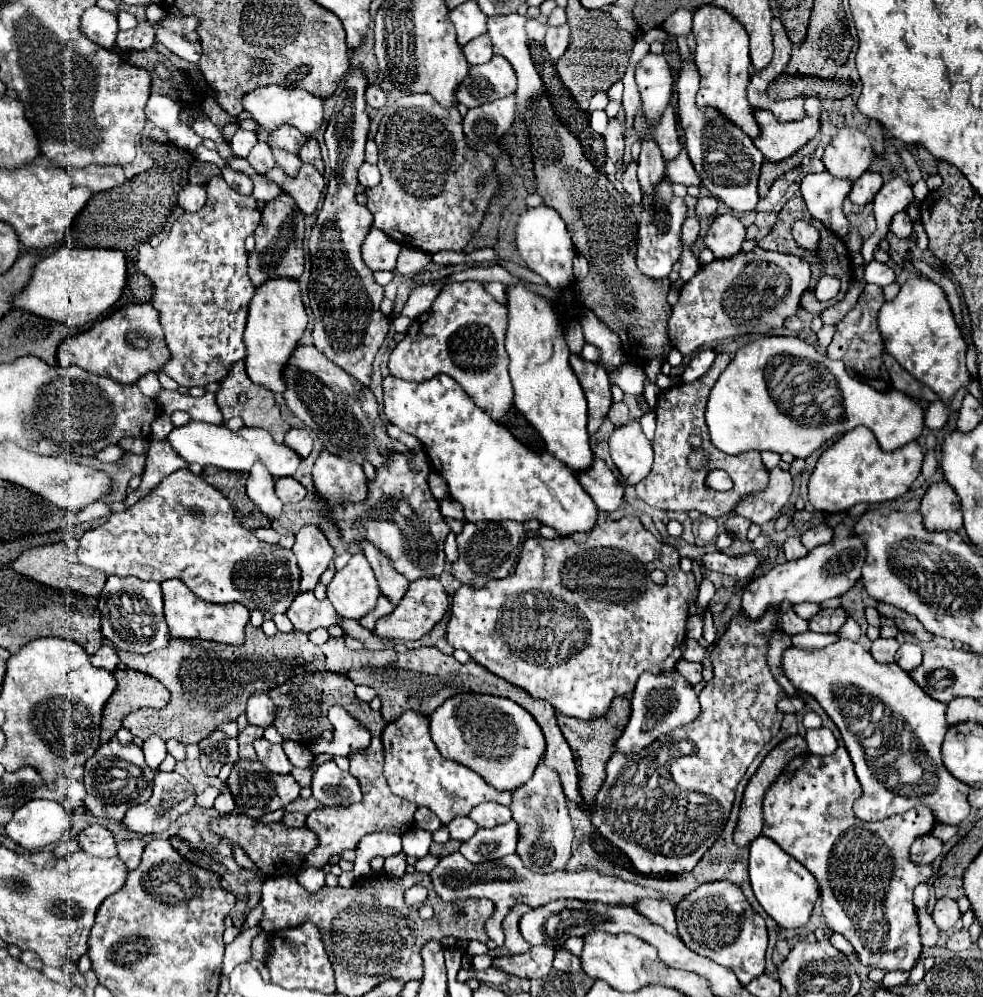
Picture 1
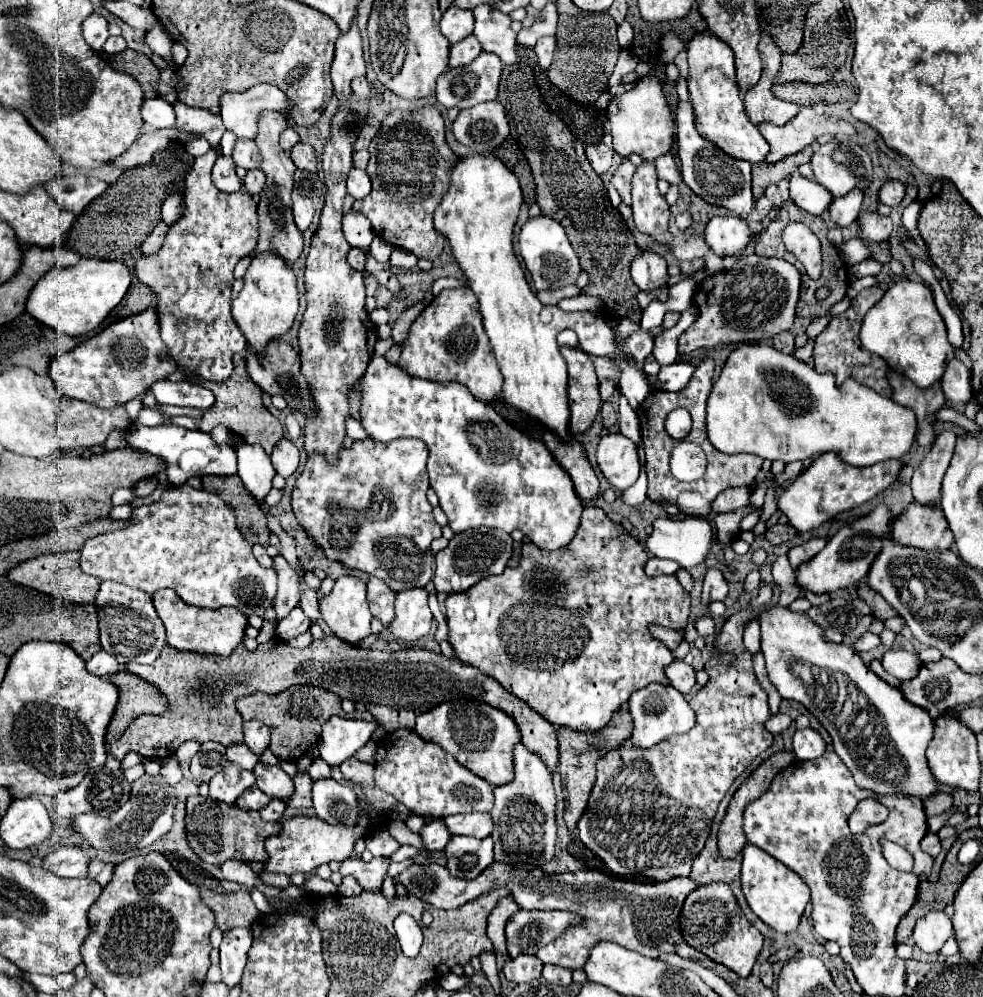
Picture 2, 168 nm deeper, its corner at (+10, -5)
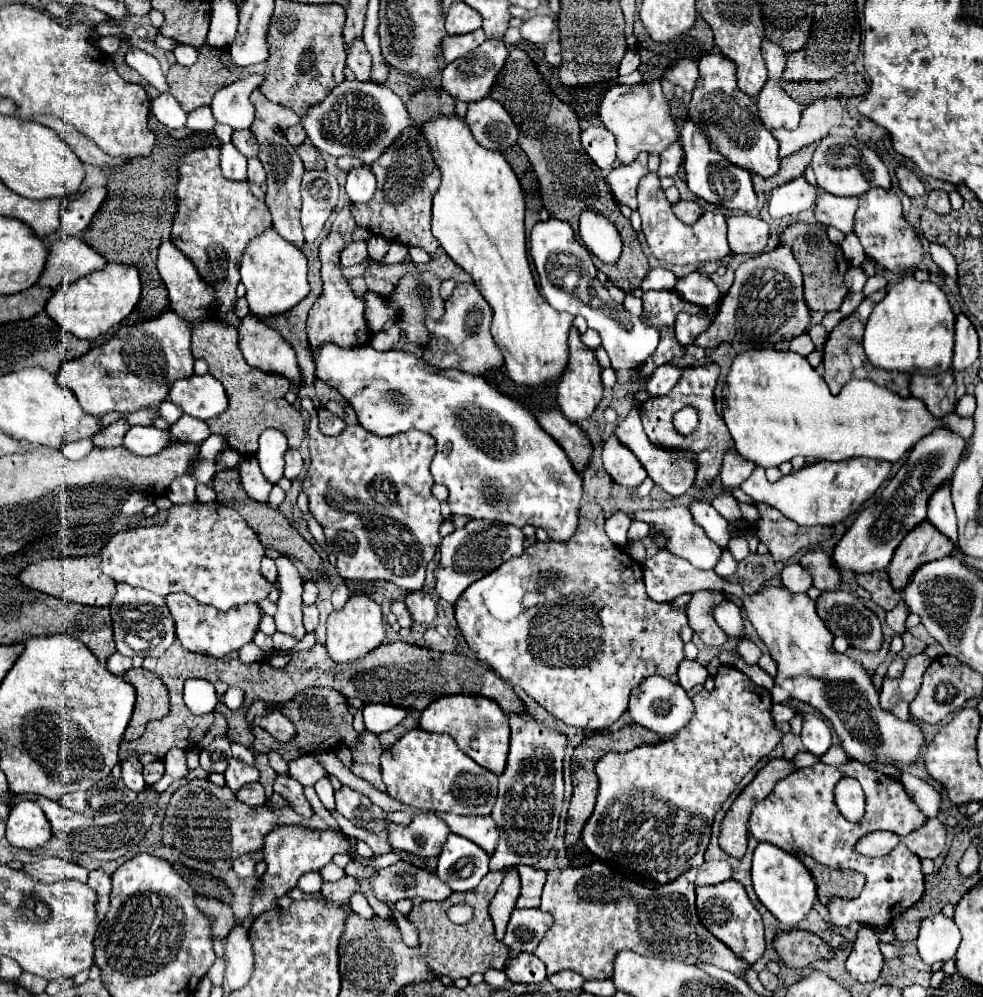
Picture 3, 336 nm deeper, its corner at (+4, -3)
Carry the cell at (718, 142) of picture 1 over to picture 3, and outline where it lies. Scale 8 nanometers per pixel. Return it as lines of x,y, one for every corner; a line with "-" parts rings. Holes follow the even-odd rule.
693,120
685,122
679,140
681,140
683,152
685,152
685,164
683,164
685,180
689,184
689,190
697,198
703,198
705,202
711,202
715,206
723,206
729,210
743,210
743,212
757,210
757,194
753,190
749,170
731,164
725,156
721,156
717,150
713,150
707,136
695,126

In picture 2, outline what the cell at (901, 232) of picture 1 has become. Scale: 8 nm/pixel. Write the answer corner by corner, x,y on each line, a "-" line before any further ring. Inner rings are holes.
861,210
857,224
859,224
861,238
867,242
885,242
891,234
891,218
881,216
877,212

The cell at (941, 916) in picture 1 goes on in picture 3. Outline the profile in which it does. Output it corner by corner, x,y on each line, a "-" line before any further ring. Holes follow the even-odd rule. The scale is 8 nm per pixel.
939,912
939,914
927,916
921,922
917,948
925,964
949,960
951,956
955,956
959,942
961,942
961,934
953,918
947,918
945,914

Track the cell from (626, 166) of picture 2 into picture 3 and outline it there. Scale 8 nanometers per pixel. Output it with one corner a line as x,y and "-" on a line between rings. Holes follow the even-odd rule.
647,154
637,156
637,160
633,160
633,164
613,168
611,174
607,176
613,196
619,202
627,204
629,208
637,208
637,186
639,186
641,176
645,176
647,172
649,172

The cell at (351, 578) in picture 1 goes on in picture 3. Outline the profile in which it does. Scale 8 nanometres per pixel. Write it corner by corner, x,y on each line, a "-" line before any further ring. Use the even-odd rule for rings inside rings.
351,594
341,610
333,610
327,618
327,652
335,662
353,662
373,648
377,648
385,638
385,624
381,606
367,598
365,594

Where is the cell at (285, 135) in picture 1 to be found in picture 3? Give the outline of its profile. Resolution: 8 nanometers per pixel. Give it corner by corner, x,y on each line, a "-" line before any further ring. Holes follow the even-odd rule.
295,124
295,126
291,126
285,132
285,136
287,136
287,140
289,140
291,146
301,146
305,142
305,138
307,138
307,132
305,132
305,128
301,124

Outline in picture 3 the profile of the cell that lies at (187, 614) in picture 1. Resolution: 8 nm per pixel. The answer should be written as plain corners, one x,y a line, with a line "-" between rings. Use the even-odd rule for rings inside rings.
169,594
165,596
165,604
175,620
175,632
181,646
197,654
211,654
215,658
221,658
233,650
239,650
243,644
251,642
261,620
261,610
257,604
243,604
227,612
219,612
213,606
203,606
195,602
187,594

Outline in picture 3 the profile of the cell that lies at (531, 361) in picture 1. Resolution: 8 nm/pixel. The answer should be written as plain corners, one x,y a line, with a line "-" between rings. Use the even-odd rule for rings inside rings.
455,116
437,118
423,126
425,138
431,144
433,158
441,170
441,186
433,196
433,236
441,242
443,250
471,274
477,290
489,302
493,310
491,334
495,344
503,352
505,368
509,378
519,386
545,386
557,382
567,364
567,334
569,334
569,314
557,312
539,294
525,250
525,198
519,178
507,164
501,152
483,148
471,136
467,124

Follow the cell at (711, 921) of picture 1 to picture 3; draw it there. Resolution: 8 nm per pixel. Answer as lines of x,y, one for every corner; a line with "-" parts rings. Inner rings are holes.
725,880
713,886
699,886
697,888
697,916
701,924
719,940
723,942
737,958
755,964
765,952
765,936
763,936
763,922
761,914
755,910
751,900
745,894
745,888
735,880

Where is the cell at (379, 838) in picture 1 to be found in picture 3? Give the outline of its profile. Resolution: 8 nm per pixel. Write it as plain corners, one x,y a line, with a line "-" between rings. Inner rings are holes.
419,814
409,826
389,826
389,844
395,850
403,850
421,858
439,856
447,836
449,826
433,814

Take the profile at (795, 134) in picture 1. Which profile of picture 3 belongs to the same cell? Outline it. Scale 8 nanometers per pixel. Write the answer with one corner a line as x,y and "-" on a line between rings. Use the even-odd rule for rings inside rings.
833,98
815,100
813,104
809,104
803,110
799,128
795,128
795,130
777,128
771,134
779,142
779,156
785,158
813,142
823,140
833,126
841,126
847,120
849,120
847,112
839,100
833,100

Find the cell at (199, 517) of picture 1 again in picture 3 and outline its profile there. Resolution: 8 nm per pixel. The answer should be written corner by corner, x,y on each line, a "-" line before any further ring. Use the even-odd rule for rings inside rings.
193,502
193,504
173,504
169,508
169,516
165,524
161,526
131,528
111,536
101,548
99,568
115,582
125,582
131,586
153,590
159,596
167,596
171,592
185,592
201,604
215,606
217,610
229,610
233,606
241,606
247,602
259,604
275,588
275,584
271,584
261,574
263,556
265,556
265,548
257,540
257,534
233,508
219,502
213,504

